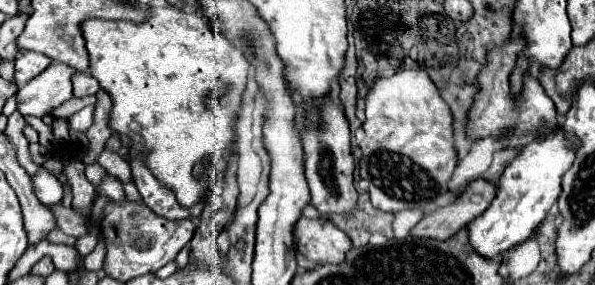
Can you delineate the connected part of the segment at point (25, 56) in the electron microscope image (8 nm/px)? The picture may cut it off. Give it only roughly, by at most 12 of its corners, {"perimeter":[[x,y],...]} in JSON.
{"perimeter":[[36,51],[16,59],[16,83],[38,77],[52,59]]}

